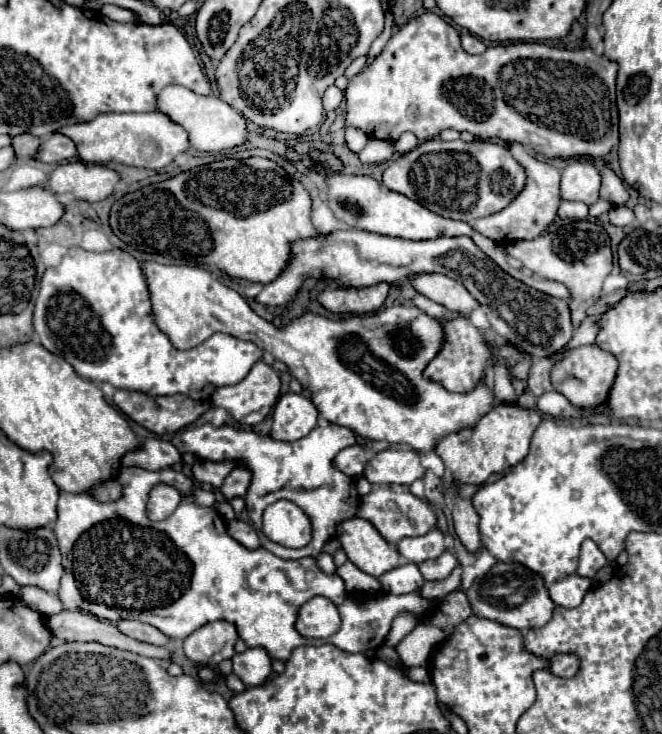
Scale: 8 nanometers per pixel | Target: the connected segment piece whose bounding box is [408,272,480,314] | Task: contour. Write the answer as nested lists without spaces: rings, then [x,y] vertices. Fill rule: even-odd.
[[[434,272],[432,274],[410,274],[408,282],[412,284],[412,288],[418,294],[422,294],[422,296],[430,298],[432,302],[442,304],[458,314],[470,312],[480,306],[458,280],[452,280],[444,274],[434,274]]]

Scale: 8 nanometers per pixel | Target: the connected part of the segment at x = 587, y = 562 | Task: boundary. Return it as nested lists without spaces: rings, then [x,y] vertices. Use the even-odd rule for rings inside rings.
[[[584,540],[582,542],[582,548],[580,548],[580,562],[578,562],[578,574],[580,576],[586,576],[586,578],[594,578],[594,574],[606,566],[606,558],[604,554],[600,552],[600,548],[596,546],[594,540]]]

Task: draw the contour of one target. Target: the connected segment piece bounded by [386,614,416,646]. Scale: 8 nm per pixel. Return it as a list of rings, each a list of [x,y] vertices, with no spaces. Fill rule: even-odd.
[[[400,614],[400,616],[394,620],[394,624],[392,624],[392,630],[390,630],[388,638],[386,638],[386,646],[396,646],[406,634],[412,632],[414,626],[416,626],[416,624],[414,624],[414,616],[410,616],[410,614]]]

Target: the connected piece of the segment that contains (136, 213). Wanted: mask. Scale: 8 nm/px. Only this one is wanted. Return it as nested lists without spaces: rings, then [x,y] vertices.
[[[226,158],[122,196],[112,206],[110,226],[114,234],[132,248],[140,252],[158,252],[168,264],[214,264],[228,276],[270,284],[288,266],[292,258],[292,242],[320,236],[310,220],[310,210],[312,198],[308,190],[298,180],[292,184],[286,170],[274,160]]]

